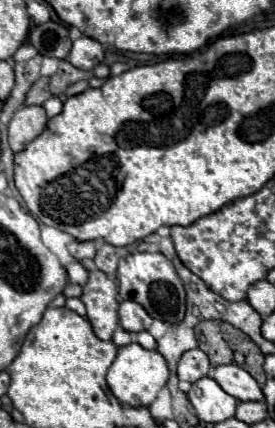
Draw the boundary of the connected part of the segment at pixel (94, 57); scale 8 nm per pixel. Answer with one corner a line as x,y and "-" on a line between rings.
79,37
77,41
73,41
71,53
69,53
69,61
79,67
79,69
93,69
95,65
103,63
105,59
105,49
99,41
91,39
91,37

